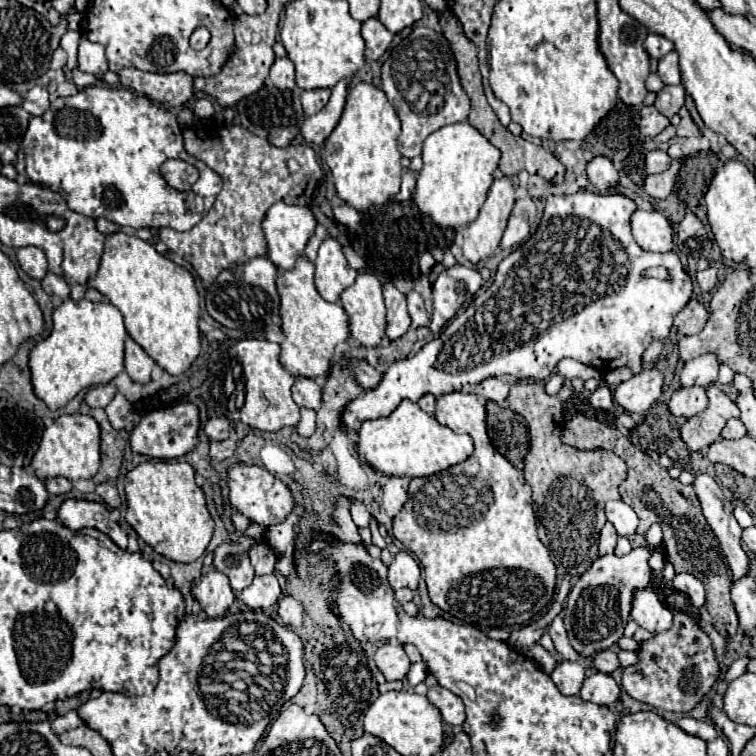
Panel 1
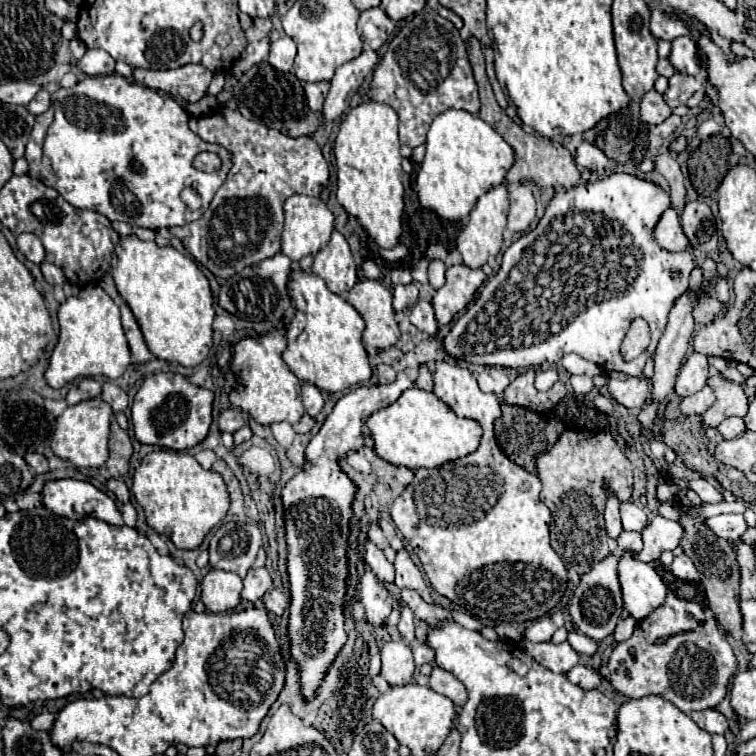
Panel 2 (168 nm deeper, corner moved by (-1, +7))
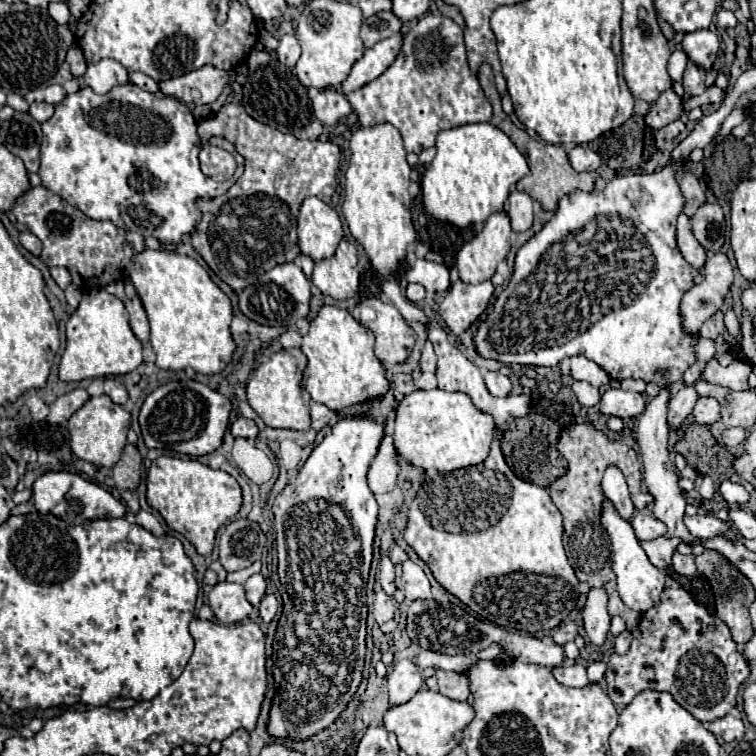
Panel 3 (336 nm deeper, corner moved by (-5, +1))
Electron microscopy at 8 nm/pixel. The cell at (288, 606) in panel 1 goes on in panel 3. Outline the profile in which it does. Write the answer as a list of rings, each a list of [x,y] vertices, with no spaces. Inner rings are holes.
[[[266,595],[260,603],[260,617],[264,623],[270,623],[278,613],[278,601],[274,595]]]

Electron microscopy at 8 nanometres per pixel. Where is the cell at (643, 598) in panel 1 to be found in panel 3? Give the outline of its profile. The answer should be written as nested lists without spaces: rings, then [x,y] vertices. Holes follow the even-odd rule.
[[[608,501],[602,503],[602,525],[606,527],[606,531],[610,535],[610,541],[612,541],[612,551],[614,551],[612,569],[614,569],[616,579],[618,579],[618,595],[630,609],[644,615],[650,607],[656,607],[660,603],[660,595],[664,591],[666,575],[664,575],[662,569],[658,569],[650,563],[648,555],[638,545],[638,539],[632,531],[632,525],[628,521],[624,521]]]

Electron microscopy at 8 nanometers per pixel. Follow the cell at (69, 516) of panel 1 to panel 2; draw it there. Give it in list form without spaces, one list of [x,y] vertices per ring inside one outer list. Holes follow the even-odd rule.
[[[56,479],[46,481],[42,487],[42,503],[52,511],[68,519],[82,519],[94,515],[110,525],[122,527],[122,515],[104,491],[96,489],[88,481],[78,479]]]

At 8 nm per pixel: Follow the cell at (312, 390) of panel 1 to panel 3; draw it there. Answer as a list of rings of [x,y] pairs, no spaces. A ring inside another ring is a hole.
[[[312,403],[310,405],[310,417],[312,417],[312,427],[316,431],[320,431],[324,425],[328,425],[330,417],[334,415],[334,411],[330,411],[326,405],[320,405],[320,403]]]

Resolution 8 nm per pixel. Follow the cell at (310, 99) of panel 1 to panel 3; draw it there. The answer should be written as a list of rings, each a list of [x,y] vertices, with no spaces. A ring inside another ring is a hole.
[[[320,89],[312,93],[312,109],[314,115],[324,125],[336,125],[342,117],[348,117],[352,113],[352,105],[348,99],[332,89]]]

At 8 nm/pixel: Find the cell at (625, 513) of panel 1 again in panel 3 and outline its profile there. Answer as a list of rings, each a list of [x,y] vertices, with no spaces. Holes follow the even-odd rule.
[[[636,513],[630,523],[632,523],[632,529],[634,529],[638,539],[650,541],[650,539],[658,539],[666,533],[666,525],[662,521],[658,521],[656,517],[646,515],[646,513]]]

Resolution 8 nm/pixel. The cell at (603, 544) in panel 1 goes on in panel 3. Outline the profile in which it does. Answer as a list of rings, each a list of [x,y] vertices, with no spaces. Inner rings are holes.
[[[618,467],[606,469],[606,473],[602,477],[602,491],[604,491],[604,499],[608,499],[614,505],[614,509],[618,511],[618,515],[622,519],[628,521],[634,515],[634,503],[628,493],[626,479],[624,479],[622,471],[618,471]]]

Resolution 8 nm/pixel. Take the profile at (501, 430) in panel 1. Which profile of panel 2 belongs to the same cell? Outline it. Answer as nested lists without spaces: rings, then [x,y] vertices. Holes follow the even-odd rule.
[[[506,405],[502,407],[502,417],[496,421],[496,441],[502,449],[502,453],[514,461],[516,465],[524,467],[528,473],[536,473],[536,457],[544,451],[548,451],[564,431],[564,423],[550,421],[546,415],[538,415],[526,407]]]

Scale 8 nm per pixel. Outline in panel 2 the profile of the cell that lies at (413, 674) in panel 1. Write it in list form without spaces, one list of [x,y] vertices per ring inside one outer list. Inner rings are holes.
[[[414,645],[414,661],[416,665],[424,665],[424,663],[434,663],[434,651],[428,645]]]

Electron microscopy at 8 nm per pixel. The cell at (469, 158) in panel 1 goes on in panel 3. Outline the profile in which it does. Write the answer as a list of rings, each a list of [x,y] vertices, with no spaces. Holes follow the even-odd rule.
[[[468,123],[444,129],[436,137],[436,157],[422,177],[424,209],[438,221],[448,221],[456,227],[484,223],[486,215],[502,211],[510,187],[528,175],[526,157],[514,143],[490,123]]]

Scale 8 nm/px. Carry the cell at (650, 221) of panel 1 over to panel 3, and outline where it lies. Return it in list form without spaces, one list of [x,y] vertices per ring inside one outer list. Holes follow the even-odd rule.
[[[678,215],[678,225],[676,225],[676,243],[682,253],[682,257],[696,269],[700,269],[706,263],[706,251],[704,247],[694,239],[690,231],[690,219],[686,215]]]

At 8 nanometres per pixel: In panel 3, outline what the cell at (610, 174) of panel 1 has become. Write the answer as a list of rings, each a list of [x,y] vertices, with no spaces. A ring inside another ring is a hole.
[[[576,145],[570,153],[570,165],[572,169],[576,171],[588,171],[588,173],[594,173],[600,165],[602,165],[602,159],[590,149],[590,147],[584,147],[584,145]]]

